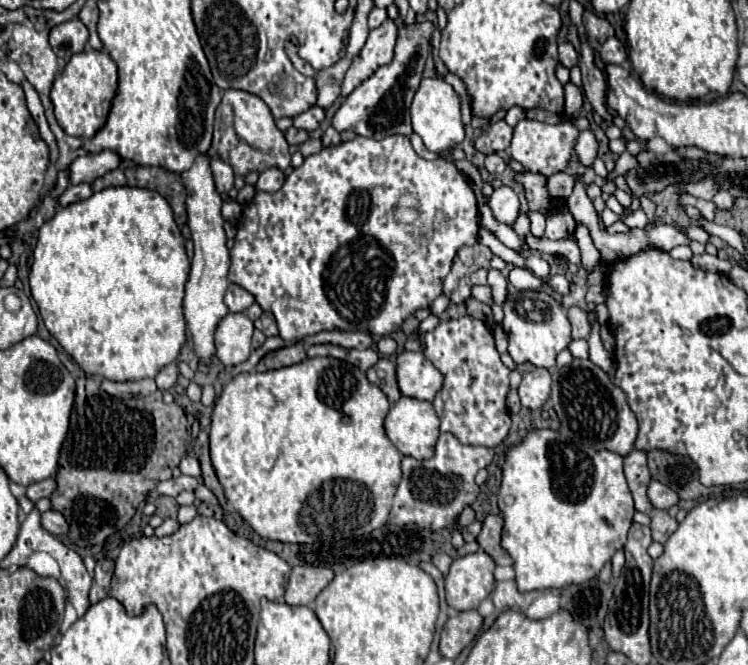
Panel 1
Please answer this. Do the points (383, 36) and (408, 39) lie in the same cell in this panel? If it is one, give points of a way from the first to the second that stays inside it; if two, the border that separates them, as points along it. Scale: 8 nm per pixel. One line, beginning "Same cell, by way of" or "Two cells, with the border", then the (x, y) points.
Two cells, with the border (346, 98), (360, 83), (369, 79), (380, 67), (389, 65), (394, 60), (399, 35), (398, 23)

